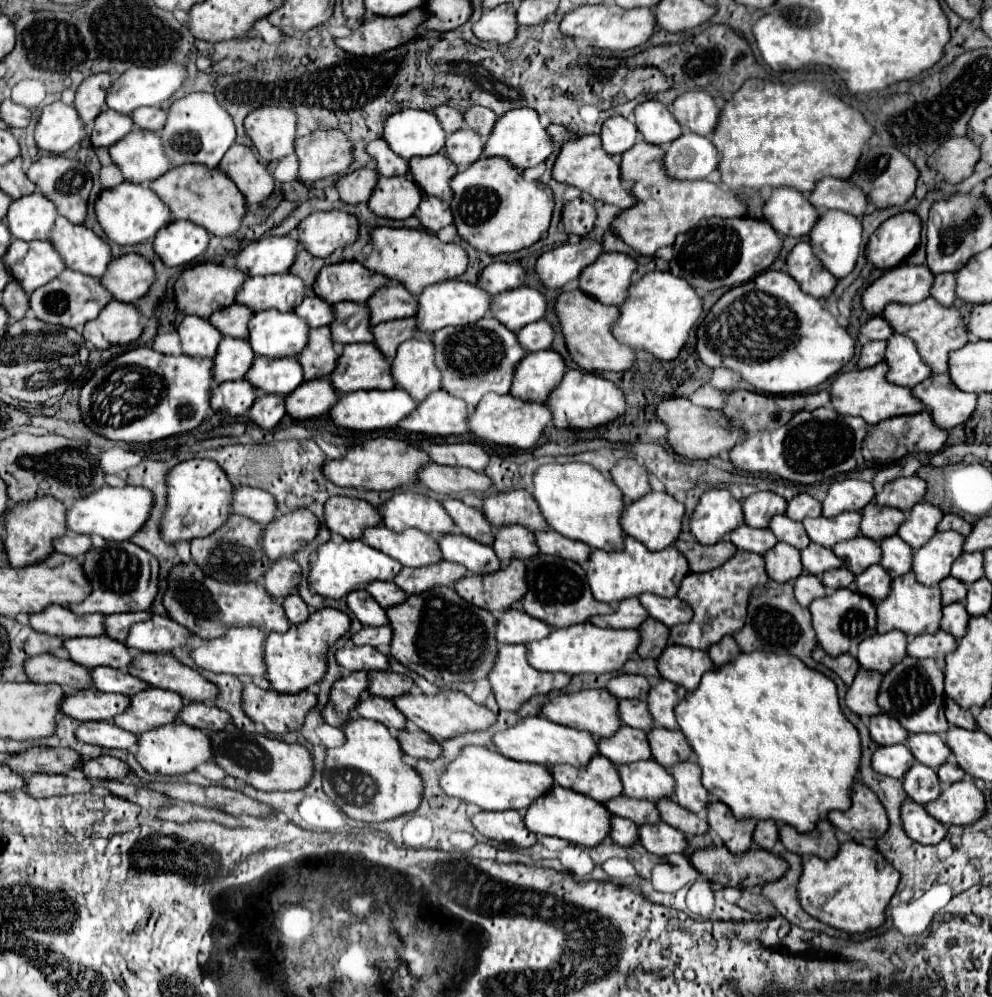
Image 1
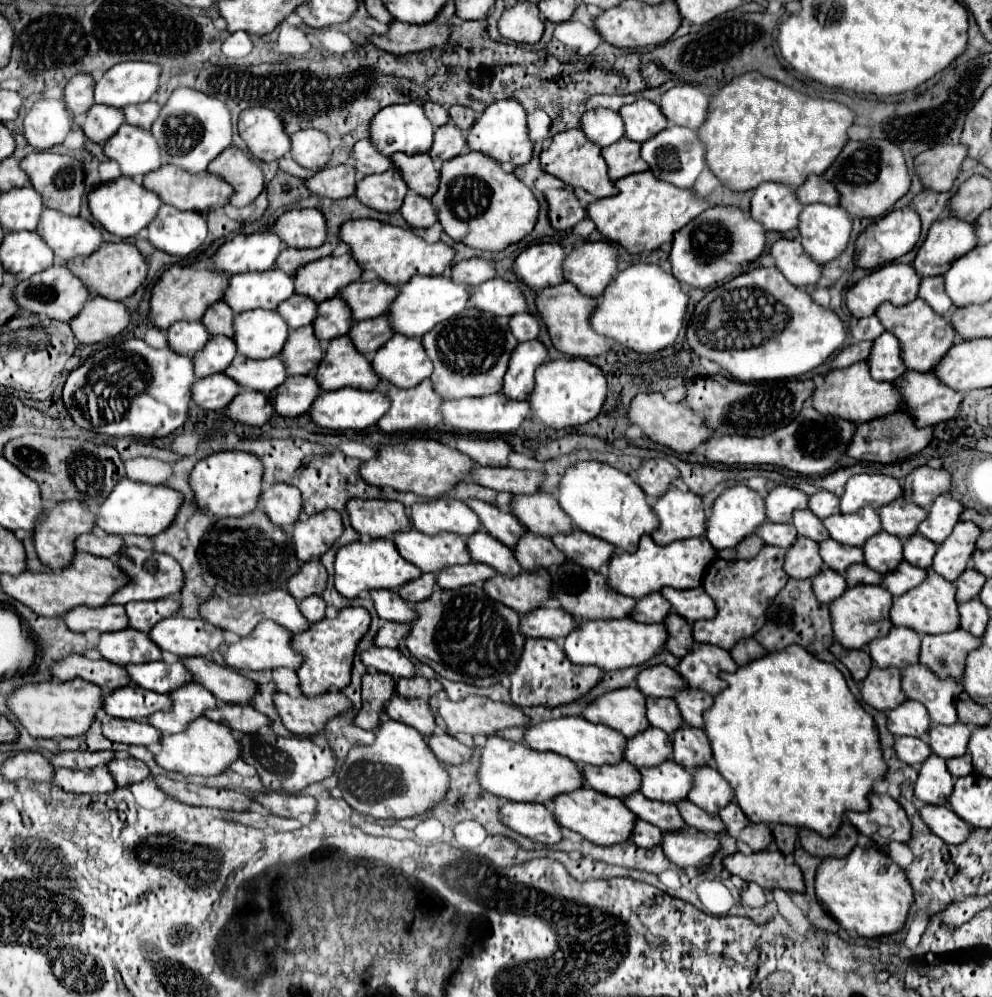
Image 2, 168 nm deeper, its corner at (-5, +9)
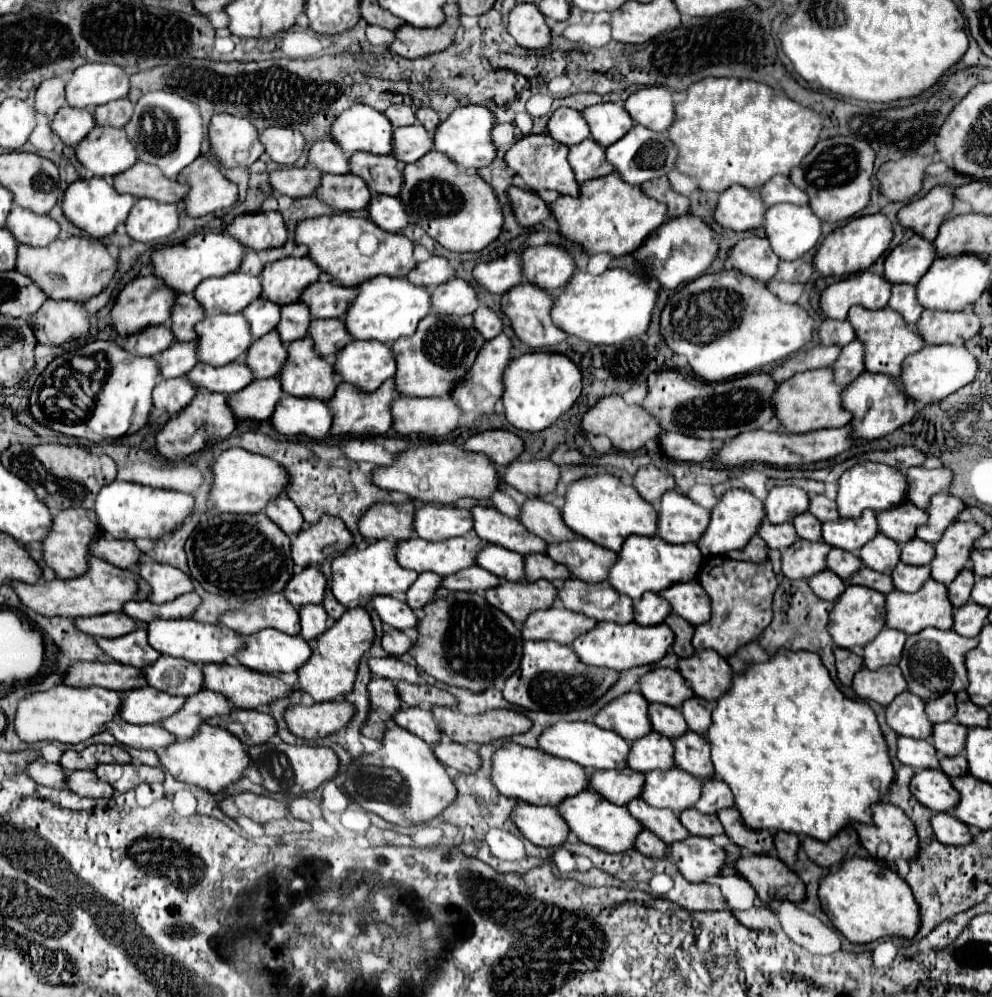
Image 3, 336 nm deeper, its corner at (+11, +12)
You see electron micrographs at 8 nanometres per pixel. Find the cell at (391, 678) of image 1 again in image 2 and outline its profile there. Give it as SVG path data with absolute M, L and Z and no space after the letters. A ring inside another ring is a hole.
M416 677L416 679L400 679L396 683L396 693L400 697L408 699L430 699L442 691L440 681L436 679L426 679L426 677Z

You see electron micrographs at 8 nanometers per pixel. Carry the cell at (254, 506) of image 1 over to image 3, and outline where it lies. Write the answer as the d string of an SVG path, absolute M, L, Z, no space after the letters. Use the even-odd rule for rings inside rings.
M278 496L278 498L272 498L266 506L266 516L278 524L288 536L294 536L296 532L302 530L304 526L304 518L300 514L300 510L296 508L296 504L292 504L292 500L288 496Z

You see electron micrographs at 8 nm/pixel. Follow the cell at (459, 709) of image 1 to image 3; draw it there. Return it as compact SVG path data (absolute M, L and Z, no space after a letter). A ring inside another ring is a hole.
M438 706L434 708L434 718L448 738L462 744L484 744L498 738L508 738L512 734L526 732L532 726L522 712L514 710L486 710L476 716L466 716L448 706Z

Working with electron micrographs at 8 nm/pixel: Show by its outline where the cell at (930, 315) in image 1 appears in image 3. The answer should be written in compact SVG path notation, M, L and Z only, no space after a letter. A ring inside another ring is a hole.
M852 306L848 312L848 320L856 328L856 338L862 340L866 346L866 362L864 364L866 364L868 372L900 376L904 358L926 346L922 336L916 330L908 328L904 324L904 318L898 312L892 312L892 308L888 308L888 306L882 310L868 310L864 306Z

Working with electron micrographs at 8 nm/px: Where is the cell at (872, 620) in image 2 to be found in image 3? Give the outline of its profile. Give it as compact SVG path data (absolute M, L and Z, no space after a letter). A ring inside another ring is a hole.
M848 586L834 602L834 608L830 612L830 620L828 620L828 632L834 638L834 644L840 648L862 648L864 644L872 642L878 632L884 628L884 618L886 618L886 610L884 610L884 602L886 596L882 592L876 592L872 588L866 586Z

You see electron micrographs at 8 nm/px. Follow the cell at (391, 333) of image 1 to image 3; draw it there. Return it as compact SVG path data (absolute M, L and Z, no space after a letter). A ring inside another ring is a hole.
M312 320L310 336L322 358L334 358L348 342L354 340L344 320Z

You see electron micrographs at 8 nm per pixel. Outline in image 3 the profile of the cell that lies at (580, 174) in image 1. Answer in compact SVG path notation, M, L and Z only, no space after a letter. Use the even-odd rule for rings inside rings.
M528 134L520 138L508 152L506 152L506 162L508 166L522 176L526 186L534 192L540 192L544 188L548 190L558 190L560 194L568 196L580 196L580 184L574 178L574 172L568 164L568 146L556 144L552 136L546 134Z

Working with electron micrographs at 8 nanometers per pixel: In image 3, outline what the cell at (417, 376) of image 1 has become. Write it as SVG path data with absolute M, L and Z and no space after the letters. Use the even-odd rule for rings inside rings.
M354 340L340 350L334 362L334 370L344 382L358 386L362 392L374 392L384 380L396 374L396 358L388 344L382 344L378 340Z

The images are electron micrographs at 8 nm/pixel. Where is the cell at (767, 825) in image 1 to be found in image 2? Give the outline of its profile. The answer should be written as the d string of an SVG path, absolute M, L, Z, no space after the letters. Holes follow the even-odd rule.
M776 825L774 827L774 841L784 855L792 855L796 849L796 841L798 841L798 829L788 827L788 825Z

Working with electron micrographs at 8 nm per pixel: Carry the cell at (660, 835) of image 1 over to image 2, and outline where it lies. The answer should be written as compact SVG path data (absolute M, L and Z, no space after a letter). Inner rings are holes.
M690 827L676 833L664 833L662 849L676 867L702 869L720 851L720 841L712 833L702 833Z

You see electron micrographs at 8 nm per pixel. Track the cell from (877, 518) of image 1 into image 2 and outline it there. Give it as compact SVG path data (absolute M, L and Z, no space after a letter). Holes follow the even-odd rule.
M898 499L890 505L884 505L878 509L884 531L890 535L896 535L898 539L908 539L918 533L918 525L928 517L928 511L922 507L916 507L916 503L910 503L906 499Z

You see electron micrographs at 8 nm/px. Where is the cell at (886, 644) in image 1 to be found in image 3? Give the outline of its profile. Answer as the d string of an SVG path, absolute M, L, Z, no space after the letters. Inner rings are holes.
M882 628L882 632L864 646L864 664L870 670L880 666L898 664L902 656L902 648L906 642L906 634L892 628Z

